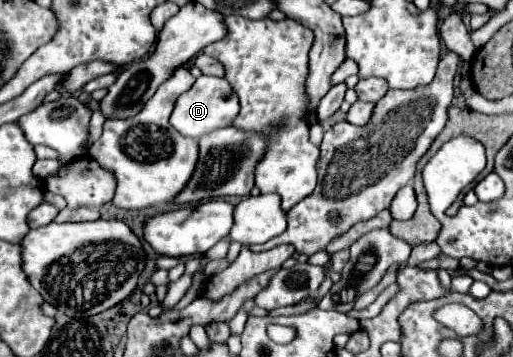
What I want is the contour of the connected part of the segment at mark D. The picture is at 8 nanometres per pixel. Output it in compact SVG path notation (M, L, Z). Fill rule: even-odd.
M201 75L195 81L195 85L177 99L175 109L171 113L171 125L181 135L191 137L191 139L199 139L201 135L207 135L207 133L211 133L215 129L229 127L233 123L233 119L237 117L237 113L239 113L239 99L233 93L233 89L227 83L227 79Z

